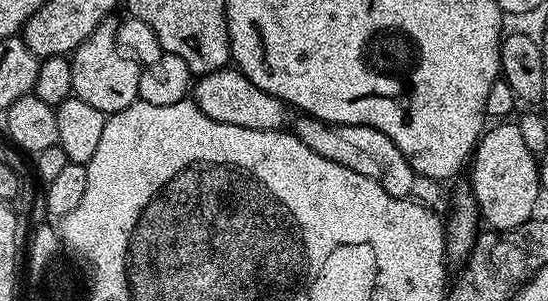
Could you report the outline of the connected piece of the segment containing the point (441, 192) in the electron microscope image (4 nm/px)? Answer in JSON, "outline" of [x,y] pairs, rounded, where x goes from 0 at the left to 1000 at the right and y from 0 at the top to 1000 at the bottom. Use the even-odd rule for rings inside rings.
{"outline":[[[553,379],[551,395],[533,409],[535,445],[544,452],[569,508],[591,522],[599,535],[613,535],[613,548],[628,548],[628,561],[642,561],[672,588],[693,615],[715,654],[724,661],[750,661],[783,701],[807,708],[818,688],[818,635],[808,611],[788,588],[774,588],[752,561],[748,538],[723,495],[723,468],[708,455],[708,442],[693,442],[693,429],[672,415],[635,415],[633,409],[593,409],[588,395],[575,395],[571,382]]]}

